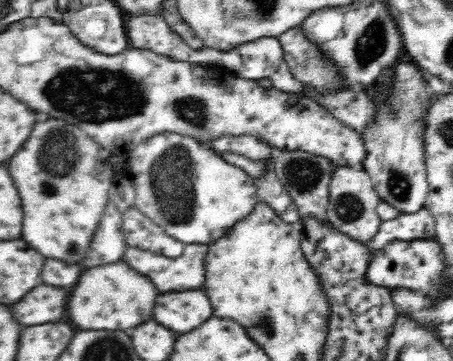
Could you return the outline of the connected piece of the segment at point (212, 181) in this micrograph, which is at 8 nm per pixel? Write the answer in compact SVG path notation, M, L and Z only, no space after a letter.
M154 134L124 157L124 172L134 182L134 203L168 236L186 245L210 244L222 238L261 201L255 179L244 169L228 164L206 143L186 134Z

